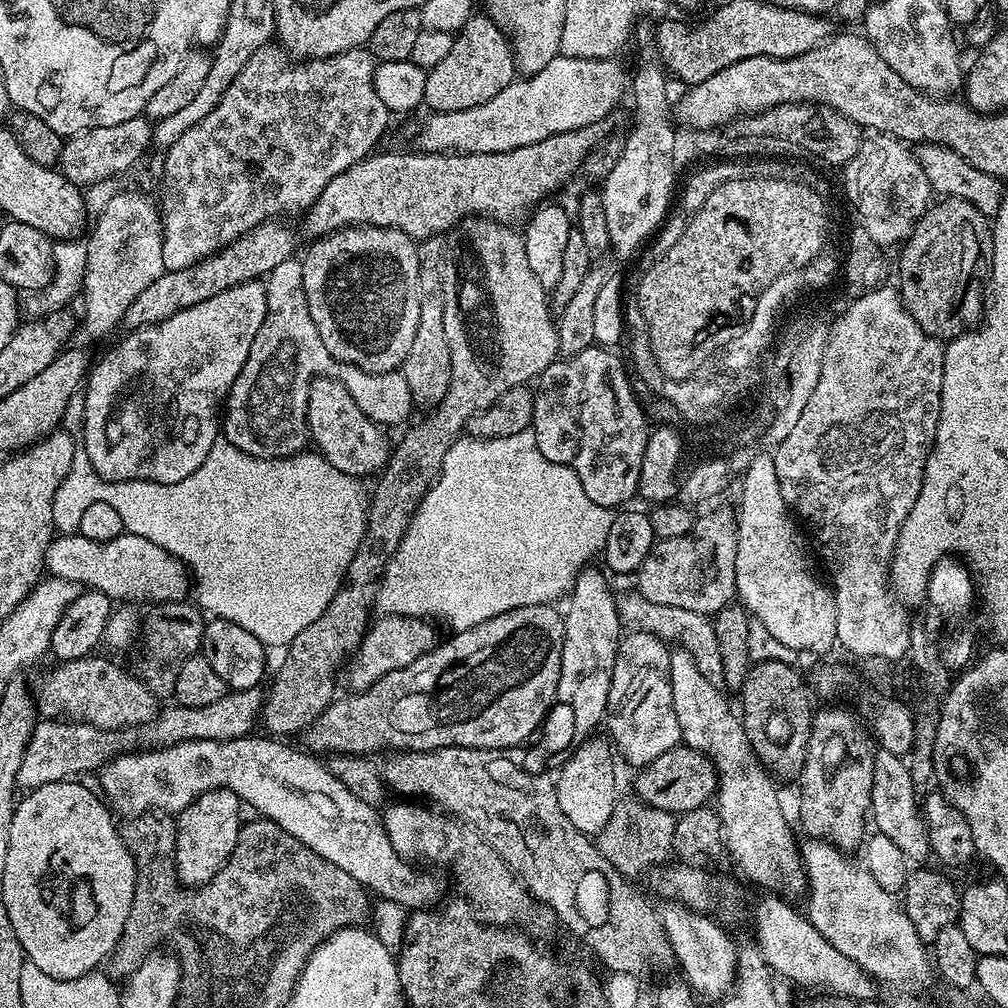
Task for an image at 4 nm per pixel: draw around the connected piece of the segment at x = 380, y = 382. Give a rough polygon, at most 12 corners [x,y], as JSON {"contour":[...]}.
{"contour":[[293,258],[228,391],[223,439],[251,456],[310,444],[312,381],[342,381],[375,424],[414,412],[403,371],[326,350]]}

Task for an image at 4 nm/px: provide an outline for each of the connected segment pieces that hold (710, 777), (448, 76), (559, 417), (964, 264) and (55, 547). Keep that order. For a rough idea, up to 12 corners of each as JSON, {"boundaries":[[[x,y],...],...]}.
{"boundaries":[[[679,744],[637,772],[633,791],[673,814],[709,803],[711,759]],[[471,15],[427,69],[433,112],[490,102],[518,76],[508,35]],[[595,344],[538,378],[530,430],[613,510],[650,431],[629,371]],[[940,198],[900,252],[904,308],[941,342],[960,303],[986,218]],[[124,533],[53,537],[45,569],[118,602],[185,601],[164,547]]]}

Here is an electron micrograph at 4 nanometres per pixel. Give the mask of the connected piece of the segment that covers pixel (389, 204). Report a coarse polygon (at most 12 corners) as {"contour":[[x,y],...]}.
{"contour":[[608,118],[518,150],[377,151],[326,182],[308,238],[421,242],[547,201]]}

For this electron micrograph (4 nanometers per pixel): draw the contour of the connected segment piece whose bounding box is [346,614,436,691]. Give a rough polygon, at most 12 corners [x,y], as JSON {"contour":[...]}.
{"contour":[[429,621],[369,625],[346,678],[364,691],[436,644]]}

